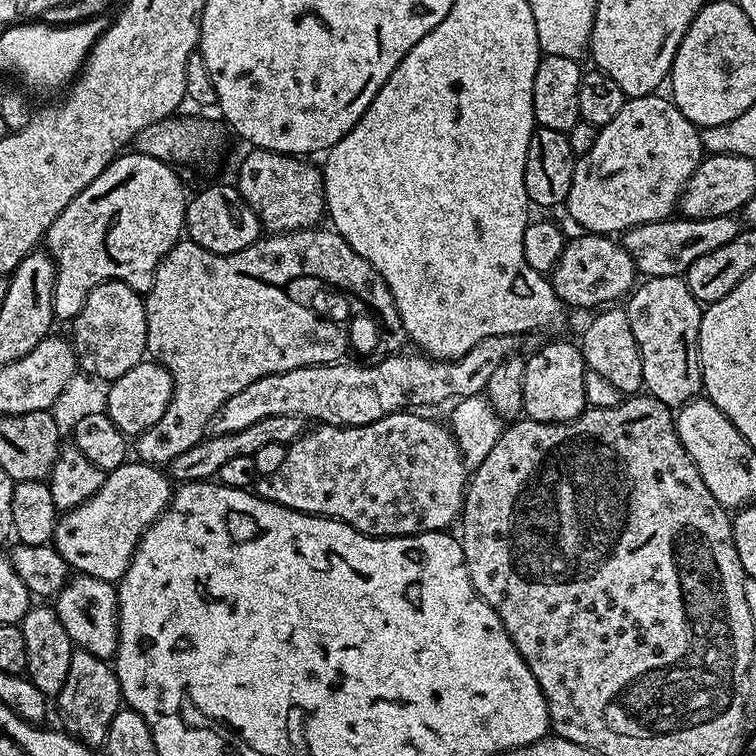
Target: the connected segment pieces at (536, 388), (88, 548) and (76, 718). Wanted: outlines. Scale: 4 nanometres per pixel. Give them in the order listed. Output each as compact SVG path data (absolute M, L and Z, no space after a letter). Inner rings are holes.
M575 343L537 347L524 362L523 415L527 419L547 424L566 424L570 420L577 420L587 405L583 385L585 369L584 355Z
M125 462L105 475L104 485L89 500L76 508L67 509L57 519L50 543L58 550L58 554L62 554L69 569L99 580L119 582L134 558L134 550L138 546L140 536L164 513L168 501L172 499L173 491L173 481L157 465Z
M83 650L73 651L70 658L70 674L66 674L66 683L54 697L54 708L60 711L63 731L80 740L87 748L103 749L106 734L110 730L110 722L114 722L114 714L122 707L120 683L116 677L115 667L107 660L94 658L94 654Z

